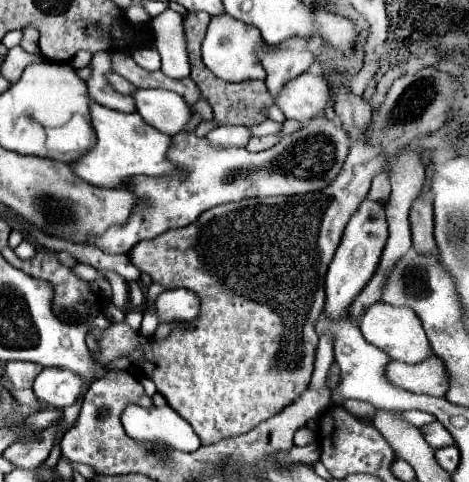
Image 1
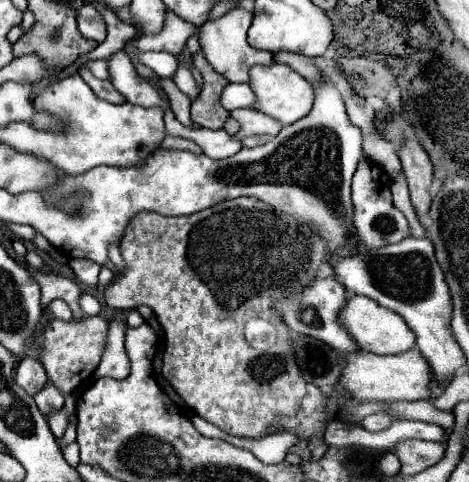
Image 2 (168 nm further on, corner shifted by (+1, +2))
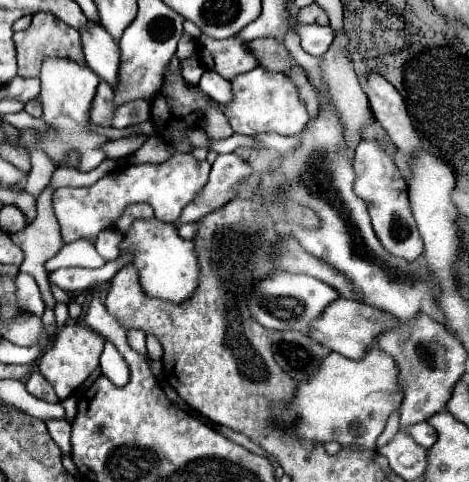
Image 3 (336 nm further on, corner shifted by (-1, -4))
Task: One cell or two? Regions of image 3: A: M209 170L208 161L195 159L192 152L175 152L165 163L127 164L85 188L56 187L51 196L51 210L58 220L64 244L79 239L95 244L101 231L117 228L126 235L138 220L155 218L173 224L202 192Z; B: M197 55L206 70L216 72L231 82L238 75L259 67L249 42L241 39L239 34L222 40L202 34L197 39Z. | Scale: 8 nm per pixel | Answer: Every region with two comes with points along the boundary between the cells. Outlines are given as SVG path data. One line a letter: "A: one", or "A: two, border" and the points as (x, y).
A: two, border (155, 217), (149, 204), (136, 202), (128, 206), (121, 213), (115, 223), (115, 227)
B: one

